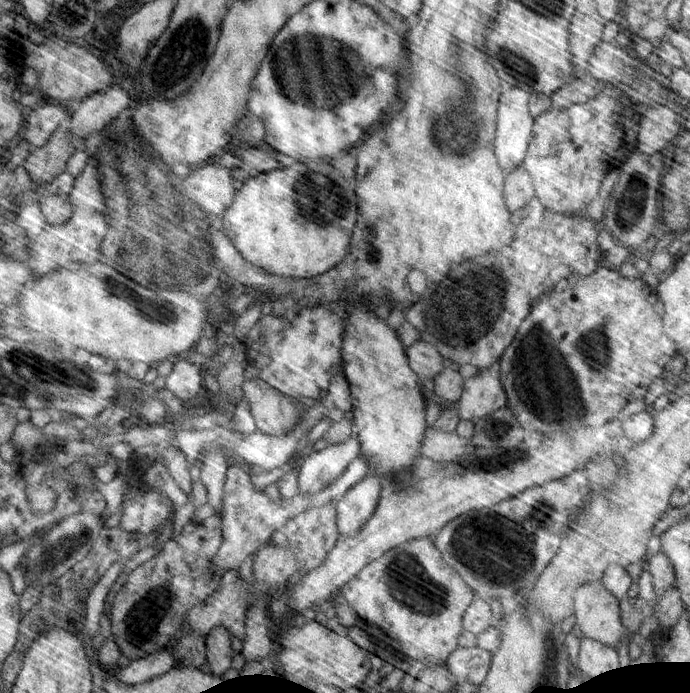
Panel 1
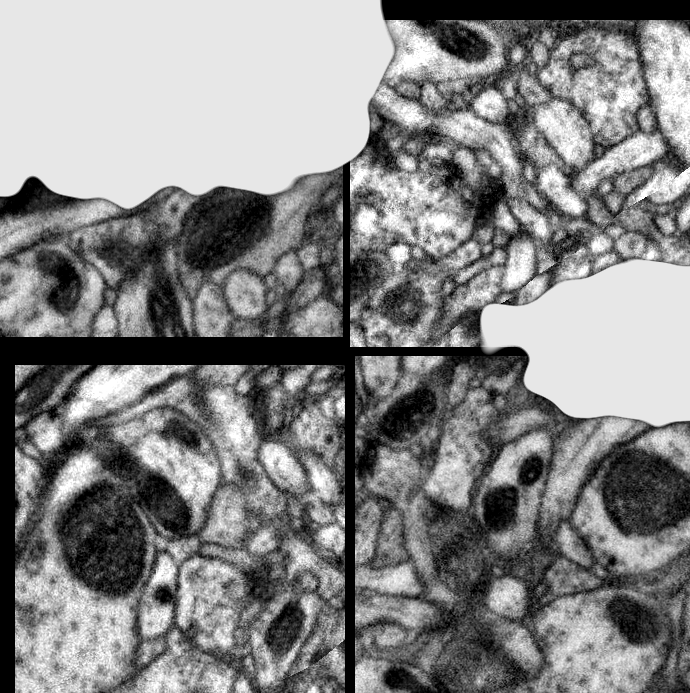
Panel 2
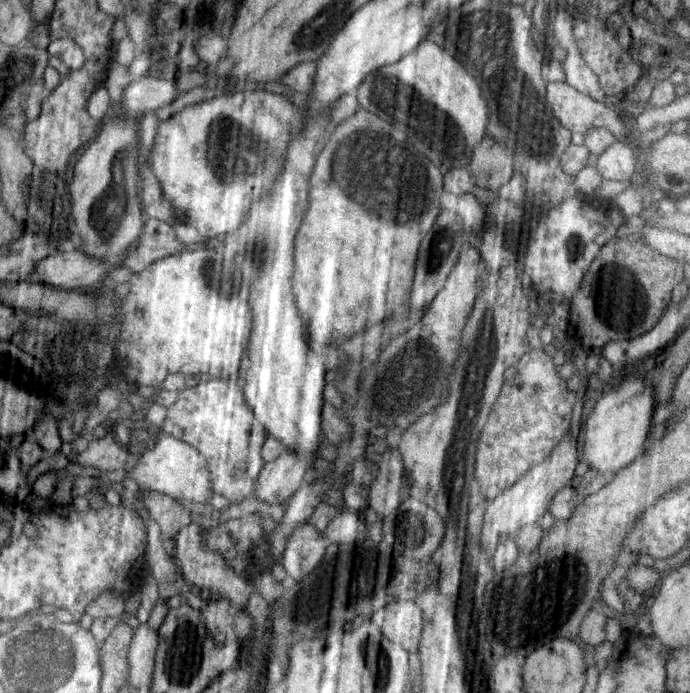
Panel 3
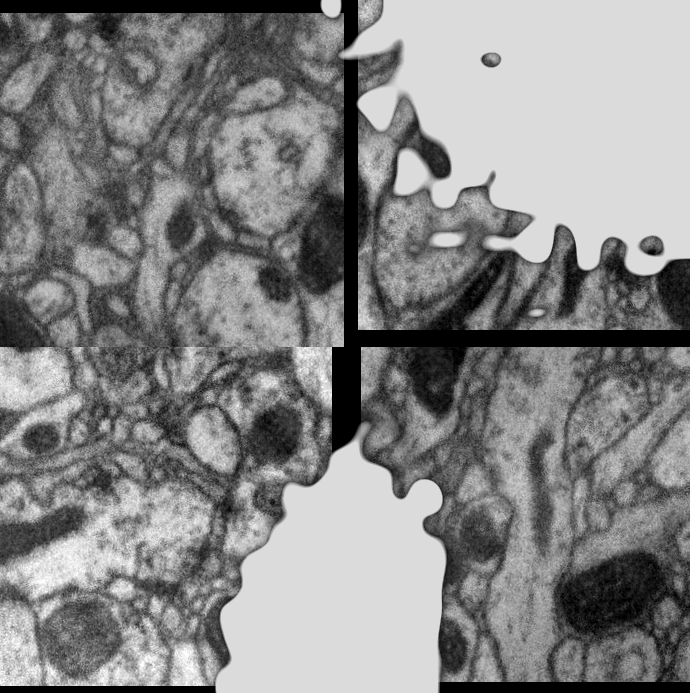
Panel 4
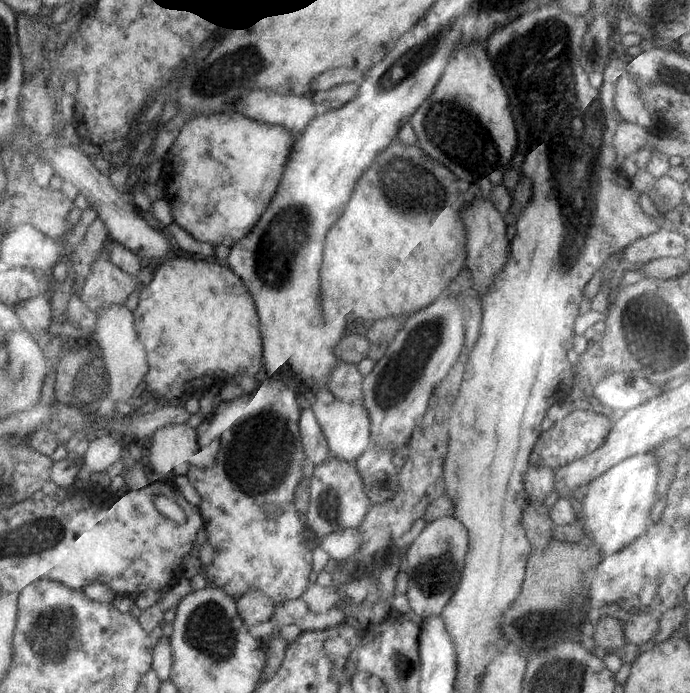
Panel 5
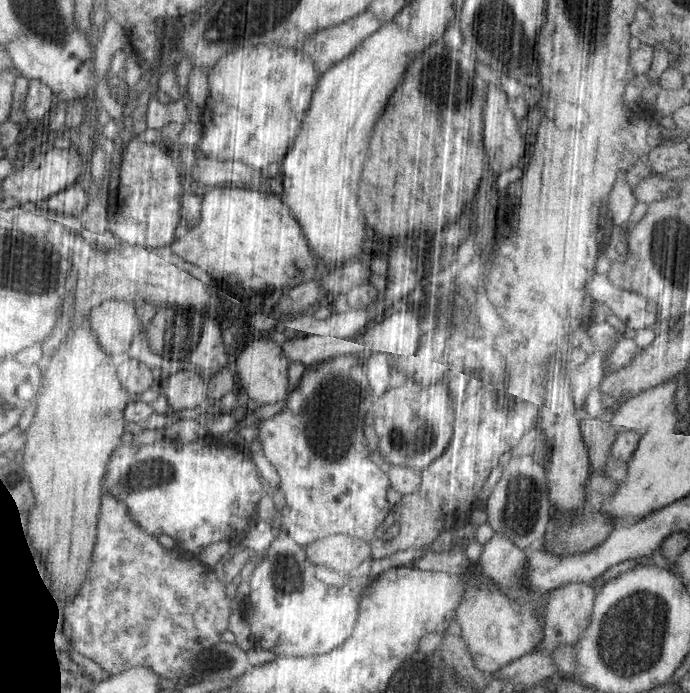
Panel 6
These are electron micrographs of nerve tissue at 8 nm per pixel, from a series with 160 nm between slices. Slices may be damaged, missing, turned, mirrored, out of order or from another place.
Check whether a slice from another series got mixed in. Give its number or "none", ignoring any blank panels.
none

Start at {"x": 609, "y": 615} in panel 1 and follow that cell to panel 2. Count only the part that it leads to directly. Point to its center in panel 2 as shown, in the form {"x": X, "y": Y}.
{"x": 213, "y": 319}

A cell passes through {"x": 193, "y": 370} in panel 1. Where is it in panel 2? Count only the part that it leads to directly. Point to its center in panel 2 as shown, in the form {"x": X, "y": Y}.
{"x": 490, "y": 105}

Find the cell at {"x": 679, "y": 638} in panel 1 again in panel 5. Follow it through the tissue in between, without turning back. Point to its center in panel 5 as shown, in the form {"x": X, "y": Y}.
{"x": 658, "y": 688}

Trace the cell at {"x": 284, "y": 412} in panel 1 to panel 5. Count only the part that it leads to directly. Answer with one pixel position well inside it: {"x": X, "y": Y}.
{"x": 174, "y": 452}

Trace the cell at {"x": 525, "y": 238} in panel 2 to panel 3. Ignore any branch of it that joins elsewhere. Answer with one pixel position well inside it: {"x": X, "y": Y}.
{"x": 142, "y": 652}

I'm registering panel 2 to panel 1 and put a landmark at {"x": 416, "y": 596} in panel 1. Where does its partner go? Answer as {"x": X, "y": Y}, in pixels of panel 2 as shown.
{"x": 43, "y": 296}

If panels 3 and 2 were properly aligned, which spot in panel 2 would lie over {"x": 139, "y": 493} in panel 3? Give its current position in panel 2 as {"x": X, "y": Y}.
{"x": 513, "y": 139}

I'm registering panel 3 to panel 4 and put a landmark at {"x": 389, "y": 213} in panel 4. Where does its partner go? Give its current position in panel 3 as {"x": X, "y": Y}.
{"x": 304, "y": 231}

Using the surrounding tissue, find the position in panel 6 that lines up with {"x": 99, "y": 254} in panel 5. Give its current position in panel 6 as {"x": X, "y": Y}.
{"x": 149, "y": 179}

